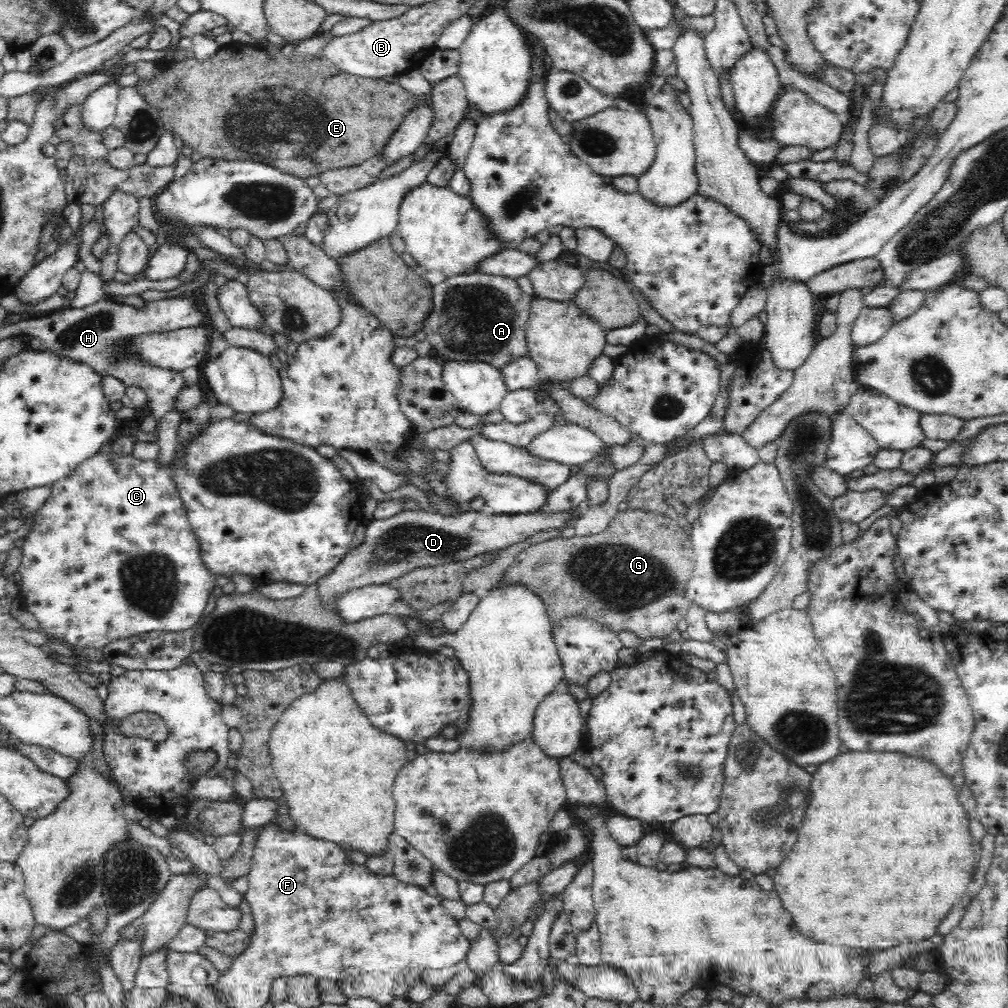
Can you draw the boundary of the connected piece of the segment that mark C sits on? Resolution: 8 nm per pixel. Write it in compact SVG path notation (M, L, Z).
M96 453L79 464L67 477L55 482L51 489L47 504L44 504L44 508L36 516L38 522L33 524L33 529L25 538L22 547L23 558L17 570L21 574L21 589L18 596L25 602L28 612L40 623L43 632L80 649L104 649L104 646L113 640L130 638L142 633L154 634L156 631L178 632L188 630L198 623L200 616L203 616L206 600L214 588L216 578L212 577L212 573L200 559L200 545L188 526L186 508L180 501L176 485L172 483L169 467L161 466L155 460L140 461L131 454L116 456L112 453Z

